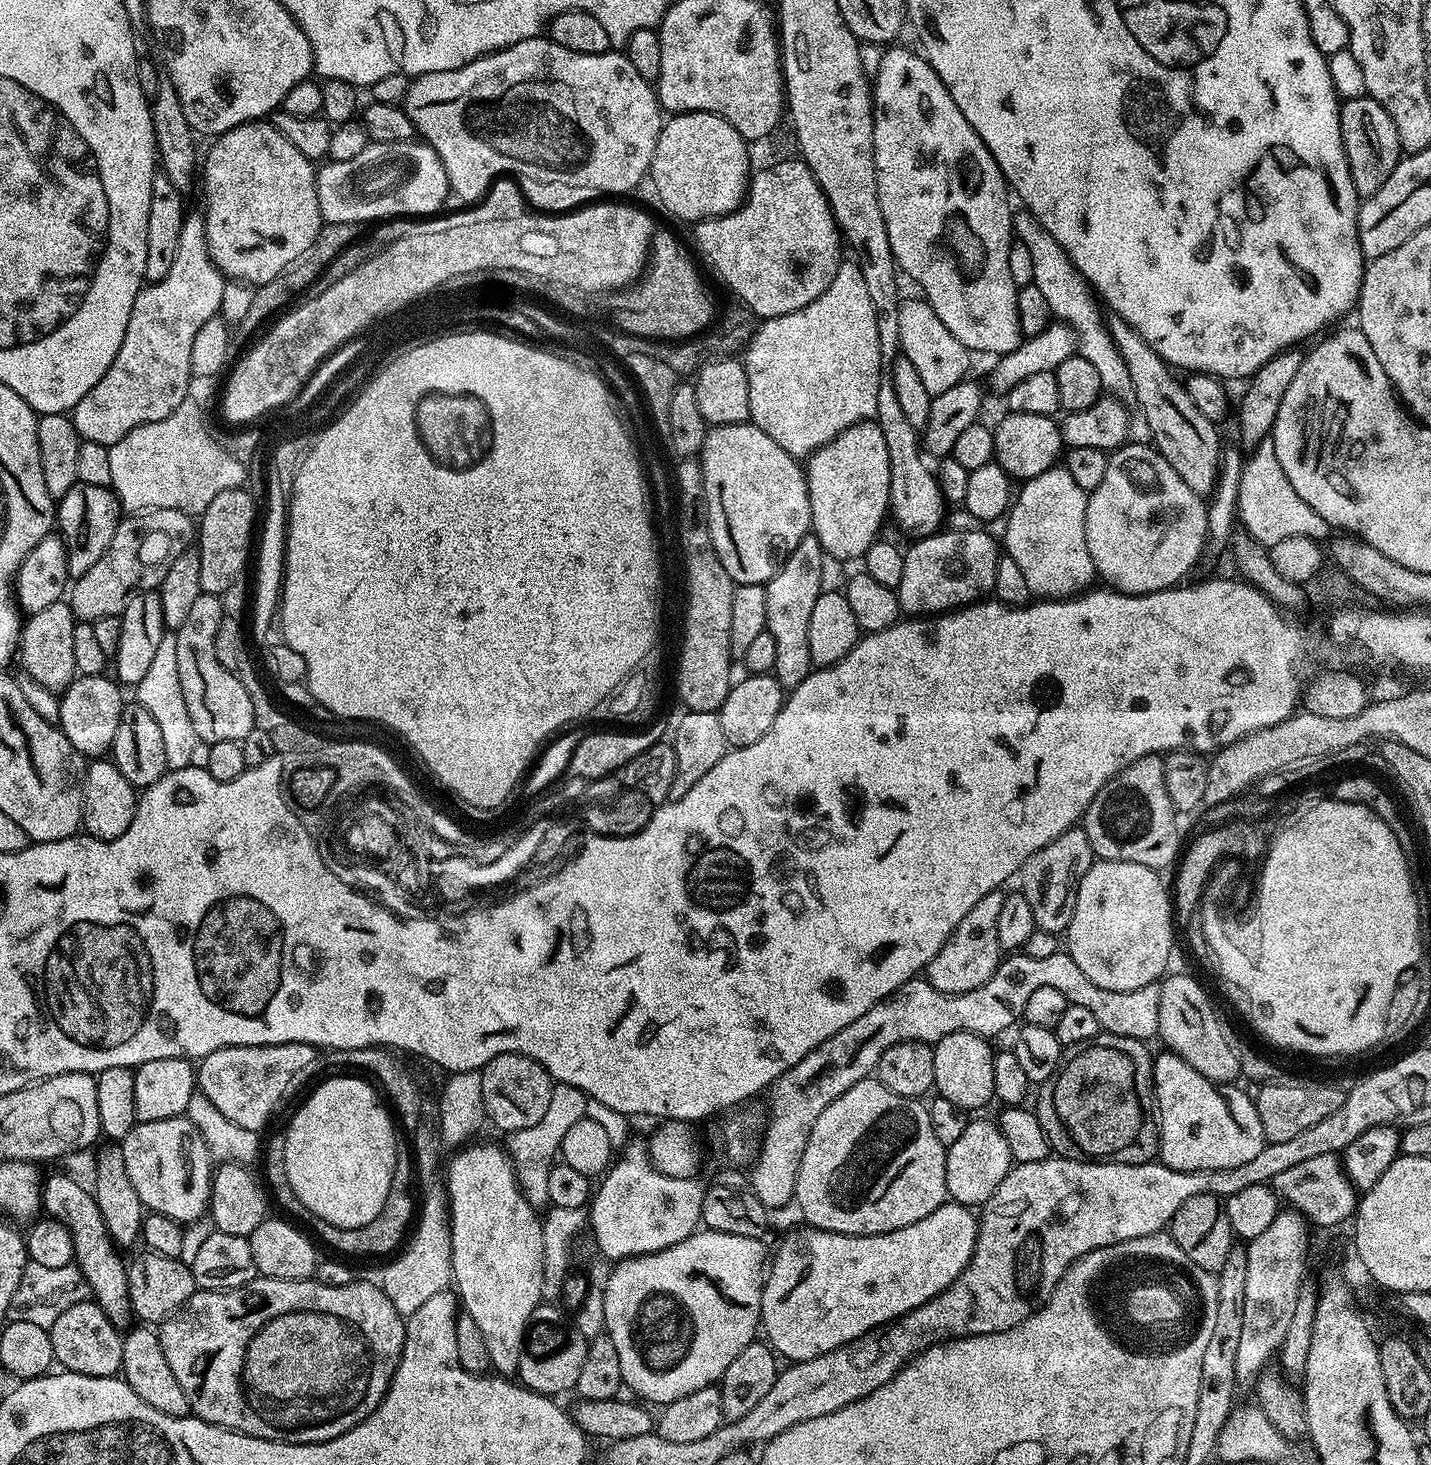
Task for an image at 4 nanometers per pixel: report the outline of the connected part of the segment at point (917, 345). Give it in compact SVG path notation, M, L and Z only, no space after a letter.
M905 299L900 305L898 314L898 328L900 334L900 351L910 362L914 362L914 370L918 370L918 375L926 386L931 396L935 397L943 391L950 390L950 386L961 384L969 375L968 359L970 353L968 349L942 326L938 314L923 299Z

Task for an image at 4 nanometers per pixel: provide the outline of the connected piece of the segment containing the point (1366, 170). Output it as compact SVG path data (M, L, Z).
M1365 94L1341 103L1340 129L1350 166L1350 178L1356 187L1356 193L1361 198L1378 194L1378 190L1386 186L1386 178L1394 174L1394 166L1402 158L1398 130L1394 130L1394 122L1390 122L1390 114L1382 110L1377 100Z

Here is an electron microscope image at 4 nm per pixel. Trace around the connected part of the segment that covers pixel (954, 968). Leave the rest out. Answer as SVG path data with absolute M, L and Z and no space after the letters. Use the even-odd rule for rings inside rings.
M1000 890L986 894L986 898L979 900L978 906L974 906L974 910L970 910L970 914L966 914L966 918L962 918L962 922L958 922L952 937L944 943L942 950L938 950L938 954L934 954L934 958L926 969L926 979L934 986L934 990L942 990L946 994L966 994L970 990L978 990L978 986L990 982L990 978L996 973L996 968L1002 959L998 946L998 917L1002 911L1004 897L1005 893Z

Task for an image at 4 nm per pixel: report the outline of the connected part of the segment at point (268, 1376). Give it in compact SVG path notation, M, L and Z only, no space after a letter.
M260 1276L247 1288L228 1288L225 1292L197 1290L176 1315L168 1317L158 1328L162 1354L166 1354L166 1363L170 1365L174 1378L178 1378L178 1386L182 1386L182 1391L186 1393L192 1407L191 1415L247 1436L281 1440L287 1444L321 1444L330 1438L338 1438L338 1434L346 1434L346 1430L358 1426L358 1422L365 1420L388 1393L388 1387L394 1378L404 1349L406 1323L405 1317L401 1316L398 1310L394 1310L394 1302L386 1298L379 1283L367 1284L366 1281L359 1280L346 1286L326 1286L315 1278L271 1280L269 1276Z

